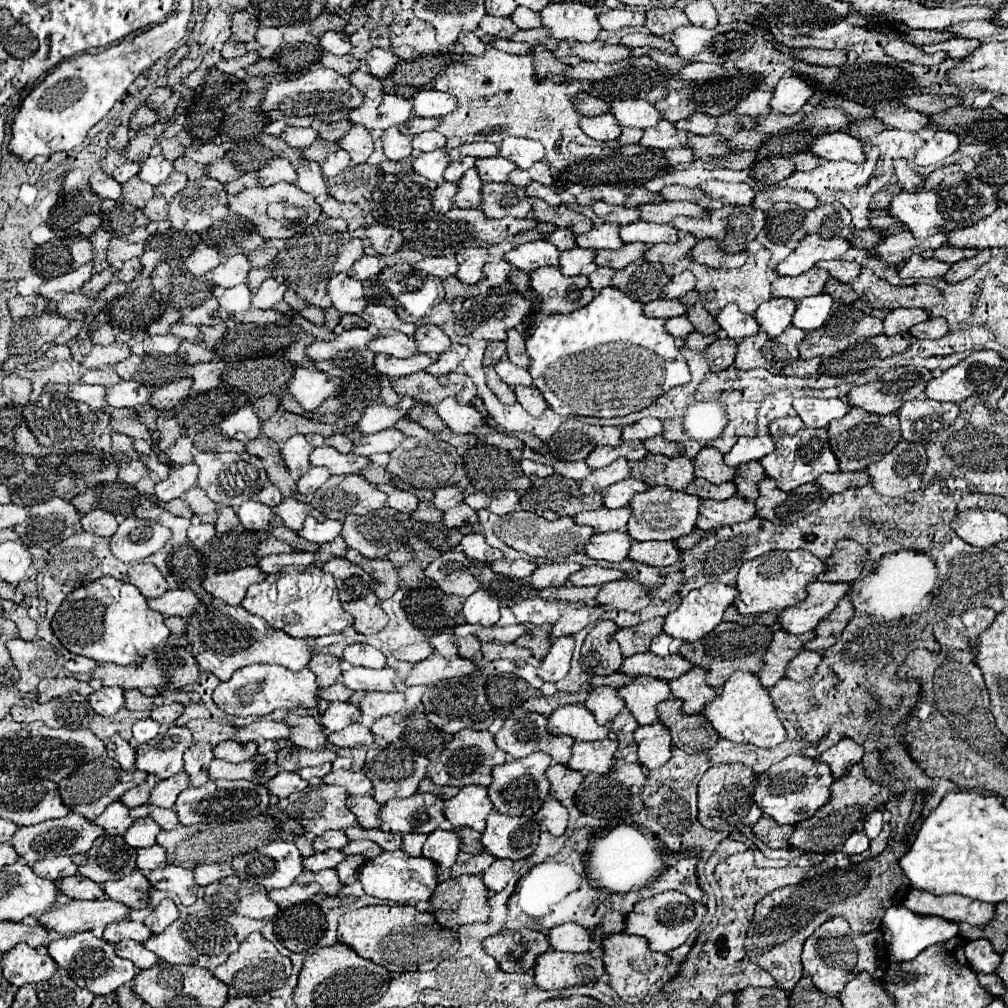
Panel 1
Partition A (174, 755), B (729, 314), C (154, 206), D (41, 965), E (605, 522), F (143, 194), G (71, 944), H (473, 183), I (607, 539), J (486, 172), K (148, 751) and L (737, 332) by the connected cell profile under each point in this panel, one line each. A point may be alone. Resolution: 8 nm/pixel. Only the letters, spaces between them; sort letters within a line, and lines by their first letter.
A K
B L
C
D
E
F
G
H
I
J

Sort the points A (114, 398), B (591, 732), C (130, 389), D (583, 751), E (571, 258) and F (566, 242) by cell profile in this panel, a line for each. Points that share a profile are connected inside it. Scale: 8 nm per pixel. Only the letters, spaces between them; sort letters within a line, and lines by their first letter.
A C
B
D
E
F

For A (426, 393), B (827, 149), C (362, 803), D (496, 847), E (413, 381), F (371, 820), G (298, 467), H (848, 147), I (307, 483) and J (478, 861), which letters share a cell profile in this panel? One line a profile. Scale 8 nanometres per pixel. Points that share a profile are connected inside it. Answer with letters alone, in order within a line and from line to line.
A E
B H
C F
D
G
I
J

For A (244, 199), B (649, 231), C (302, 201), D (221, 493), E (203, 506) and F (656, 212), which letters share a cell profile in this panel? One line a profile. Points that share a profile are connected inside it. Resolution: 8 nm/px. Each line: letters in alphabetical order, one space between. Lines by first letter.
A C
B
D
E
F

